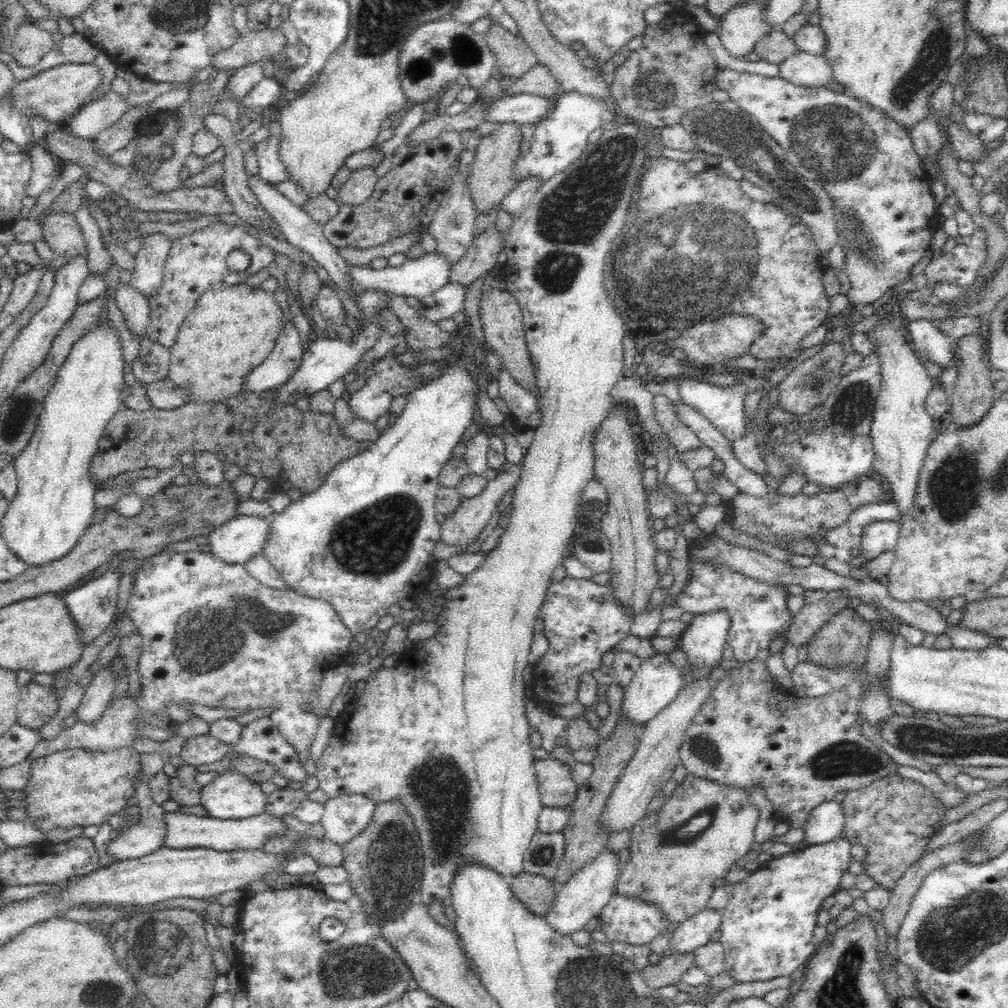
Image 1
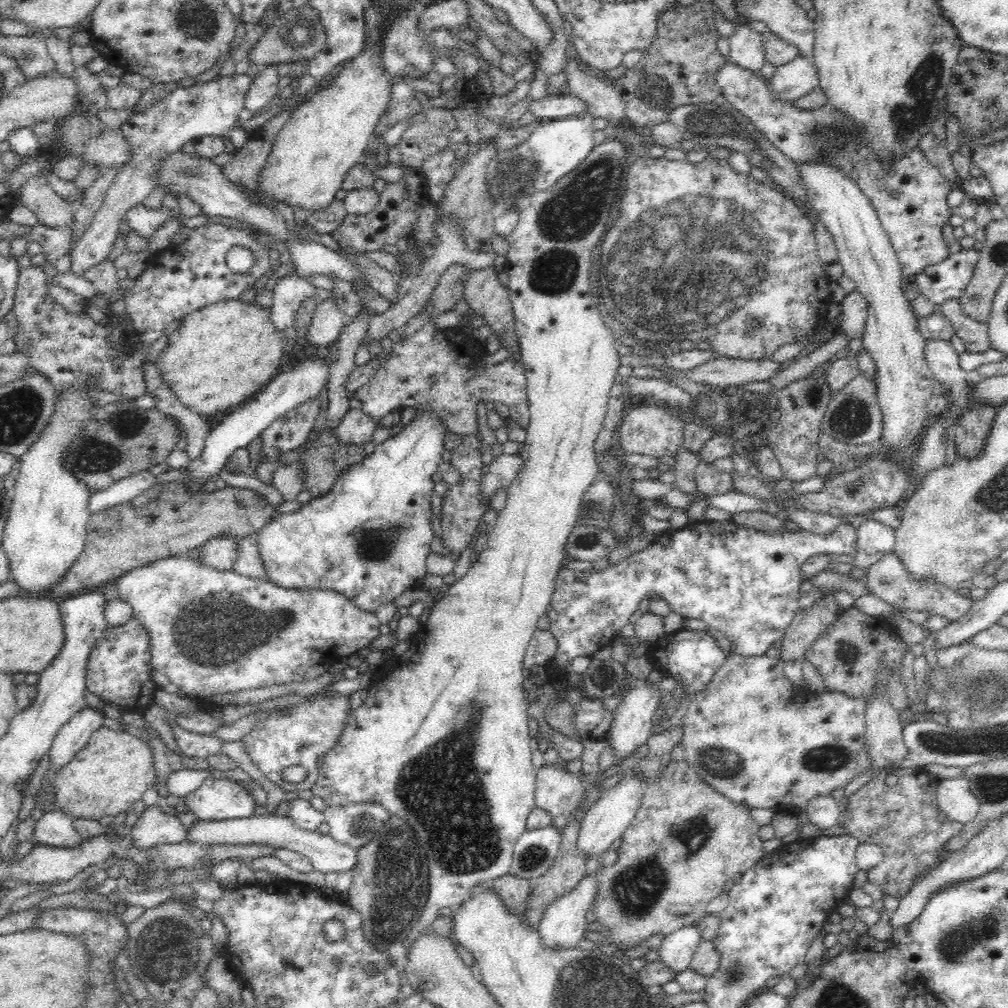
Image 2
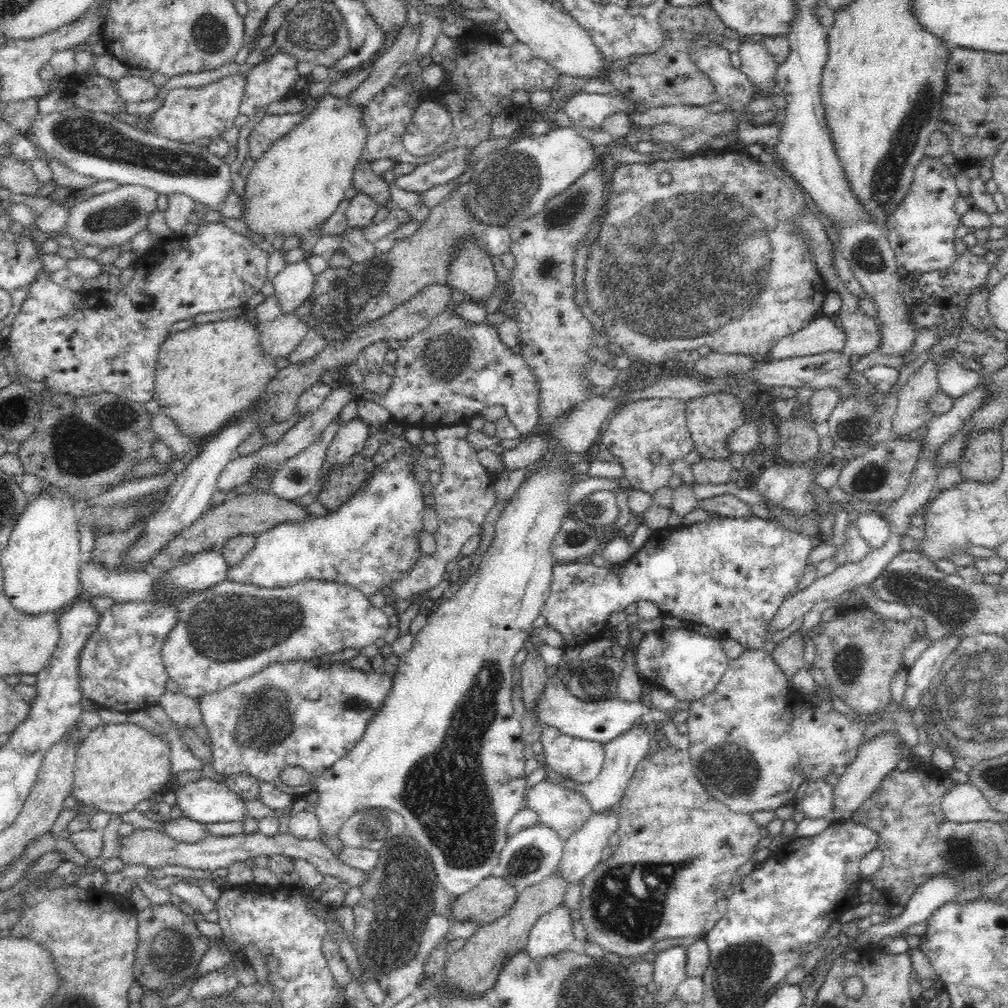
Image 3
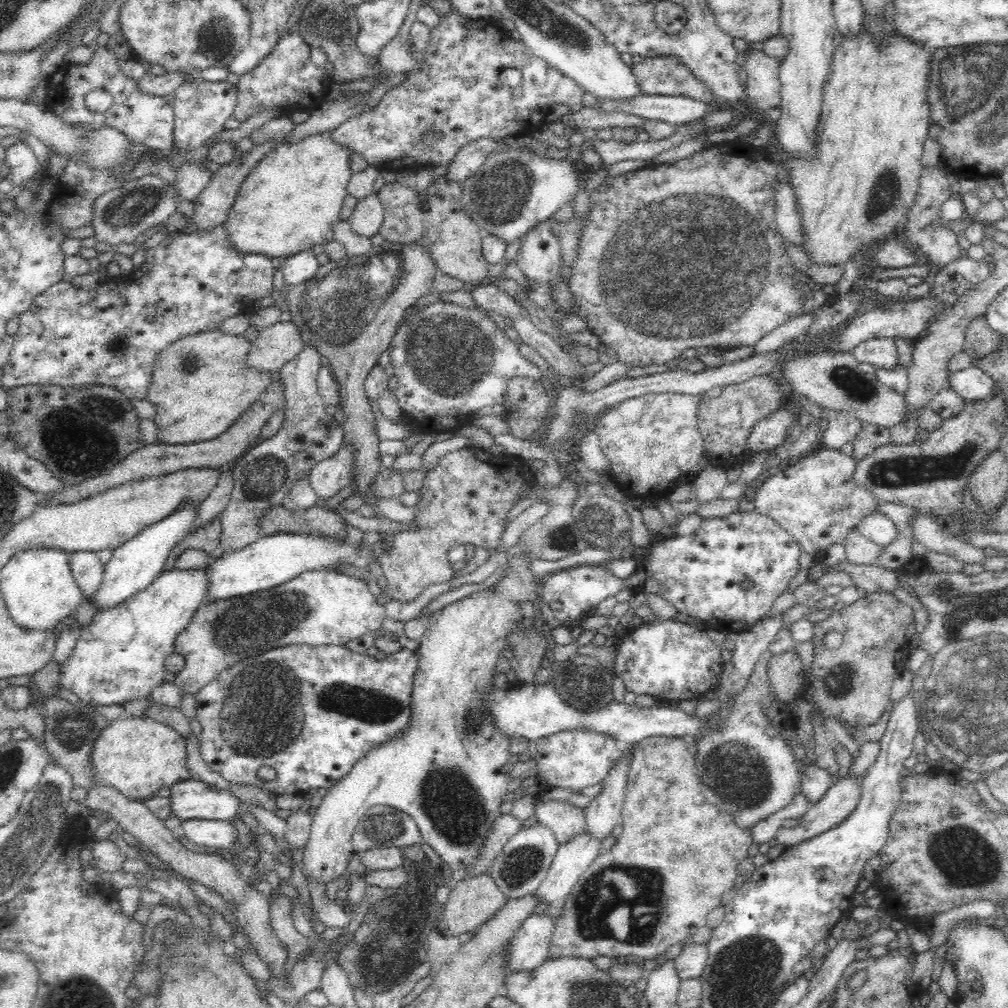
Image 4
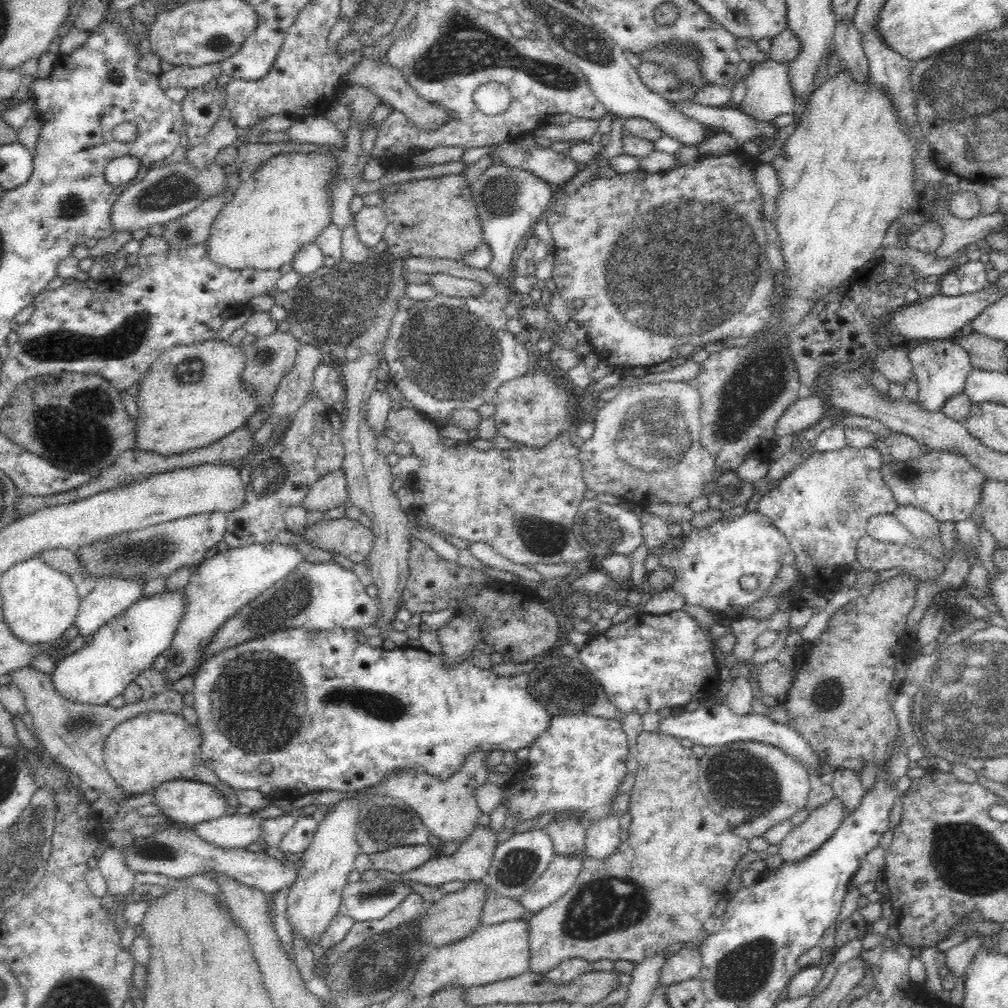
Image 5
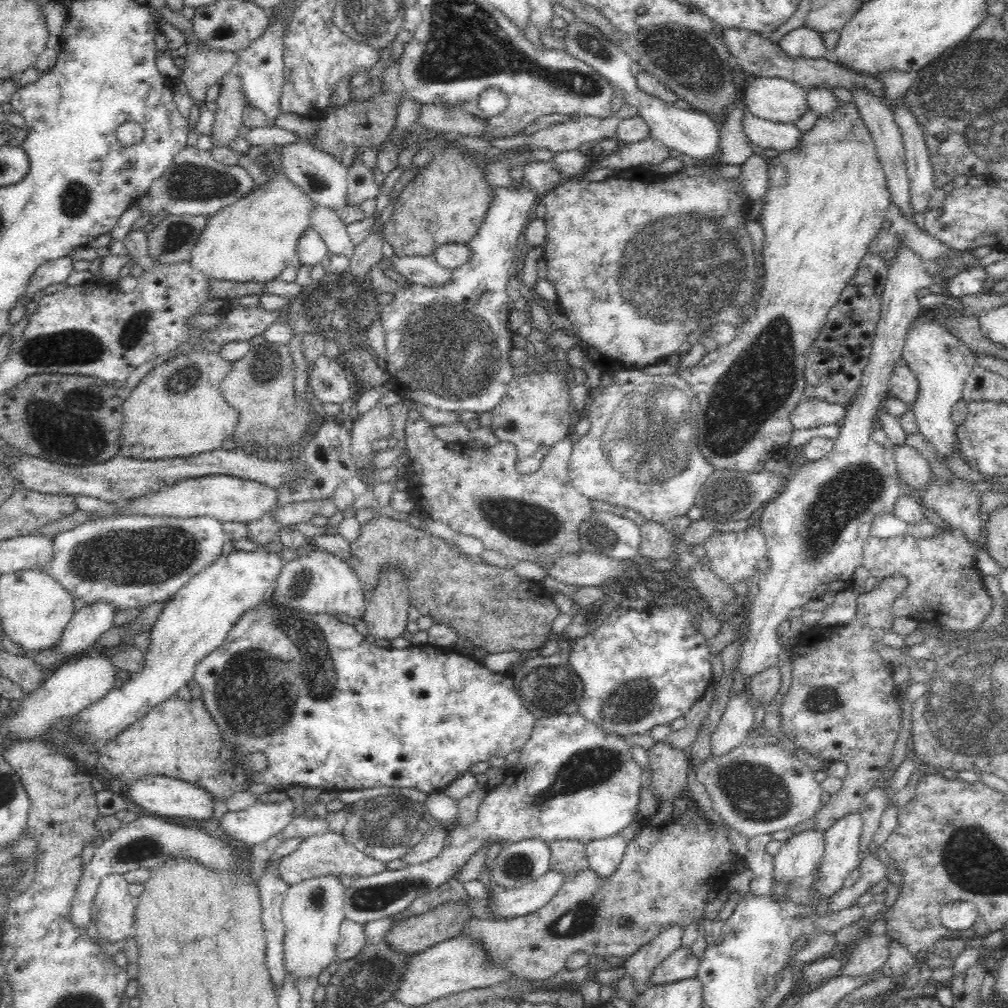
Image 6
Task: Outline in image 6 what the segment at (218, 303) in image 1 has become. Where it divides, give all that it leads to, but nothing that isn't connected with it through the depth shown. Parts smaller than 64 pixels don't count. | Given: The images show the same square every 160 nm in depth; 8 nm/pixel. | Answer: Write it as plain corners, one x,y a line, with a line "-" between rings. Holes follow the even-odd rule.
194,349
186,354
177,354
154,366
123,401
120,454
142,460
186,458
220,448
224,439
234,434
240,418
240,413
224,400
224,395
219,389
220,383
228,377
230,370
232,362
224,359
218,350
210,352

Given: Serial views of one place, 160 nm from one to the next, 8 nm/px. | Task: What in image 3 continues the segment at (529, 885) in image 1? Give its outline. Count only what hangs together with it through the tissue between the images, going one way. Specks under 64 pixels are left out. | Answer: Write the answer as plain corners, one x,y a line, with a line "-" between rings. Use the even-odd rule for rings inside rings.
489,876
466,894
452,899
451,920
473,920
476,924
496,922
509,913
519,892
504,878

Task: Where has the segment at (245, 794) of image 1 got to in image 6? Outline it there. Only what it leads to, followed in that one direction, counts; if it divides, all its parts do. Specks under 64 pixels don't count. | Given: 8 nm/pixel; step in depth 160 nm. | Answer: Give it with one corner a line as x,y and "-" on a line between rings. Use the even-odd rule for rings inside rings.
162,775
142,777
129,785
128,794
147,813
154,813
158,817
191,818
202,822
212,819
214,812
214,798
207,790
177,778

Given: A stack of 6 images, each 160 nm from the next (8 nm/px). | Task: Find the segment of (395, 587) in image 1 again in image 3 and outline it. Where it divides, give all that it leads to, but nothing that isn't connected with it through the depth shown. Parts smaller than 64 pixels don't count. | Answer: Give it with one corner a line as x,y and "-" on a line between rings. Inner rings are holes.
412,445
411,448
395,449
392,458
374,466
368,478
359,489
350,494
350,498
329,510
323,516
308,516
302,522
280,522
264,532
255,535
256,544
238,566
228,571
228,581
250,583
267,588
285,588
306,580
336,582
342,586
352,586
369,598
383,589
392,588
394,582
404,578
422,556
417,534
424,529
421,512
424,510
424,494
422,484
414,476
414,467
418,465
418,457
429,452
427,446

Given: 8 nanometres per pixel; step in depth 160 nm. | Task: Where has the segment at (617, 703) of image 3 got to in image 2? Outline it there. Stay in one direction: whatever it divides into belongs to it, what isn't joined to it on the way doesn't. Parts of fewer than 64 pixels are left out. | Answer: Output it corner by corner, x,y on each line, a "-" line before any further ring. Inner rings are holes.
582,699
575,707
577,733
584,739
605,739
613,722
613,712
602,707
600,699

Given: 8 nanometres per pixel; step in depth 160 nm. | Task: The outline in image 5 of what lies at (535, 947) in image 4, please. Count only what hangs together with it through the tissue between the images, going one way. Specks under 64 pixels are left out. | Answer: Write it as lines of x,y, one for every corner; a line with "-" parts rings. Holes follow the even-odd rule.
522,918
497,925
478,925
468,936
449,945
437,947
434,953
423,955
416,974
408,986
408,997
427,1000
428,996
446,984
482,986
505,978
514,978
531,970
529,924

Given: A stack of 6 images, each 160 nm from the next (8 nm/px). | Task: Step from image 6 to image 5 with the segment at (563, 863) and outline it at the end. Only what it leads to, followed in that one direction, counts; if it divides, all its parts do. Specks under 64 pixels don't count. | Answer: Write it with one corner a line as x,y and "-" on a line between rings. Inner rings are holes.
551,818
545,821
545,827
556,854
585,854
585,823
572,818

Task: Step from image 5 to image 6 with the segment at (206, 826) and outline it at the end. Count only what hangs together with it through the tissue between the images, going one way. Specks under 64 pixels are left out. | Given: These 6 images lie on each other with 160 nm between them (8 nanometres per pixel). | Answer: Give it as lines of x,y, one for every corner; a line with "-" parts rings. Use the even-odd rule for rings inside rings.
292,794
279,804
261,799
246,809
228,811
218,821
228,838
251,847
284,830
286,824
293,819
295,806

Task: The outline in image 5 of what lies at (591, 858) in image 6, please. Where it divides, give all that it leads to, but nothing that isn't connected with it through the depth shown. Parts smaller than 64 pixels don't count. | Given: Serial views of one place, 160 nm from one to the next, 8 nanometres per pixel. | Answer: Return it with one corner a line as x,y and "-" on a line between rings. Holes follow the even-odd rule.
606,814
604,818
592,820
585,827
585,854
594,859
606,859
612,855
616,847
621,843
618,834
620,834
620,825
618,815

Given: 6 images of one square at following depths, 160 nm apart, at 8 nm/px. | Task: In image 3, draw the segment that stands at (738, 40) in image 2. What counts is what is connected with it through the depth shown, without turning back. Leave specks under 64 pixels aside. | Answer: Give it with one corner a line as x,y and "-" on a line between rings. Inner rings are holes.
752,38
742,39
738,46
739,70
751,80
760,95
772,96
772,78
777,74
777,64
762,43

